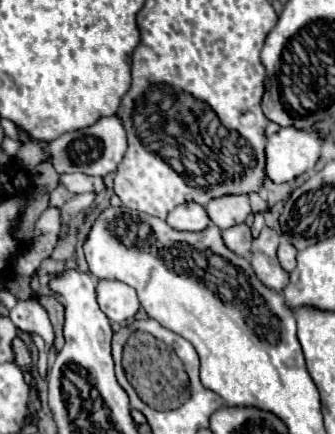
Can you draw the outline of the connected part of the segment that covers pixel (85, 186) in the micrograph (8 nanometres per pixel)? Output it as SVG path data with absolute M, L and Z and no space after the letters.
M83 173L61 175L61 185L67 187L71 193L101 193L107 189L103 177L89 177Z

